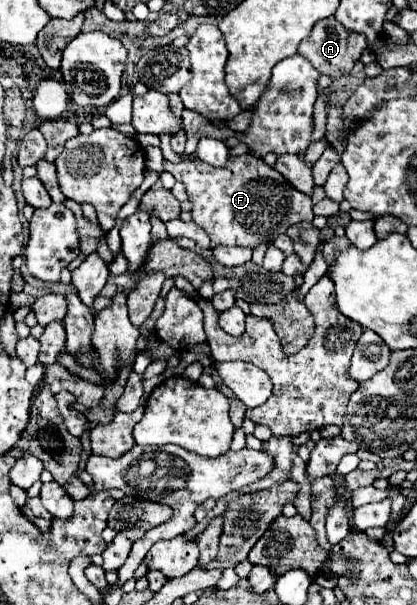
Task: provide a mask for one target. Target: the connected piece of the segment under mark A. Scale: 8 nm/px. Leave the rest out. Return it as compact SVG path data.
M326 17L326 19L322 19L322 21L318 21L314 25L310 37L306 37L302 41L302 45L298 47L298 53L302 53L322 75L330 75L332 79L338 79L340 75L346 75L346 73L352 71L354 63L360 61L360 57L366 51L366 47L368 47L366 35L348 31L334 17Z

